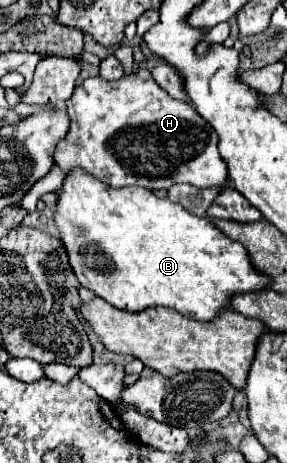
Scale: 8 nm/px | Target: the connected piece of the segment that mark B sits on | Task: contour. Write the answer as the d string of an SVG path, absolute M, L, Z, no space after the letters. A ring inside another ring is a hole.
M72 171L58 195L58 211L54 221L60 229L60 239L68 251L70 265L82 287L94 291L112 307L128 313L138 313L148 307L170 307L178 313L210 321L226 303L240 293L254 293L270 287L266 275L254 269L248 251L242 243L230 239L208 217L196 217L182 209L180 203L172 203L168 197L160 199L144 187L104 187L104 183L92 179L84 171Z

